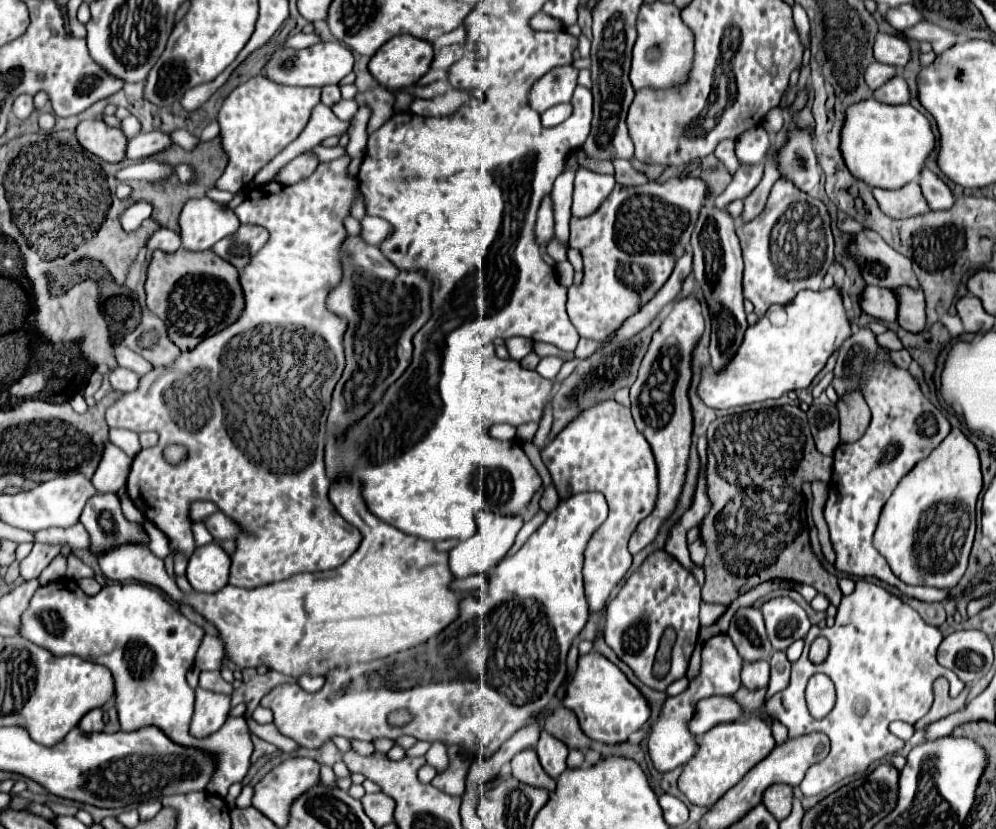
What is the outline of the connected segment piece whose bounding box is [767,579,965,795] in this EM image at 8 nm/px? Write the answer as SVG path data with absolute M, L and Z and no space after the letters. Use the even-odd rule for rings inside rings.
M857 579L855 591L841 599L833 627L809 629L803 655L793 663L789 687L767 701L767 713L775 715L789 729L789 737L823 731L831 739L829 755L823 763L813 765L801 781L803 795L817 795L849 775L865 773L871 763L899 751L903 741L889 733L889 723L895 719L917 723L931 709L933 681L937 677L949 681L949 697L961 693L965 683L935 659L941 639L941 631L927 625L913 607L863 579ZM817 635L827 637L831 643L829 657L821 665L811 663L807 657L807 649ZM815 673L825 673L837 691L835 707L823 719L815 719L805 705L805 687Z

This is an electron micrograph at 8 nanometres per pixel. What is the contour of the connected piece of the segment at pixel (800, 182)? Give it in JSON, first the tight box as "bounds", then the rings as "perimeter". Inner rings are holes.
{"bounds":[777,129,821,195],"perimeter":[[[789,129],[787,143],[777,149],[777,167],[781,179],[791,181],[797,189],[805,191],[807,195],[815,193],[821,179],[821,167],[817,165],[813,153],[811,129]]]}

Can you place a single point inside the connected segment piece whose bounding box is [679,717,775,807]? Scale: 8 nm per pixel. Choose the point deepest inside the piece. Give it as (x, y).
(727, 752)

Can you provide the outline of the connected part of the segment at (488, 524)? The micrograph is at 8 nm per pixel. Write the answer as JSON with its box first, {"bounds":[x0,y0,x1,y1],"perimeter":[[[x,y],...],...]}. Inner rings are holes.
{"bounds":[449,511,523,579],"perimeter":[[[479,511],[475,515],[477,521],[477,533],[465,541],[461,541],[457,547],[449,551],[449,567],[457,579],[469,577],[475,573],[487,573],[497,567],[497,563],[505,557],[505,553],[511,549],[517,531],[523,527],[521,515],[497,515],[491,511]]]}

